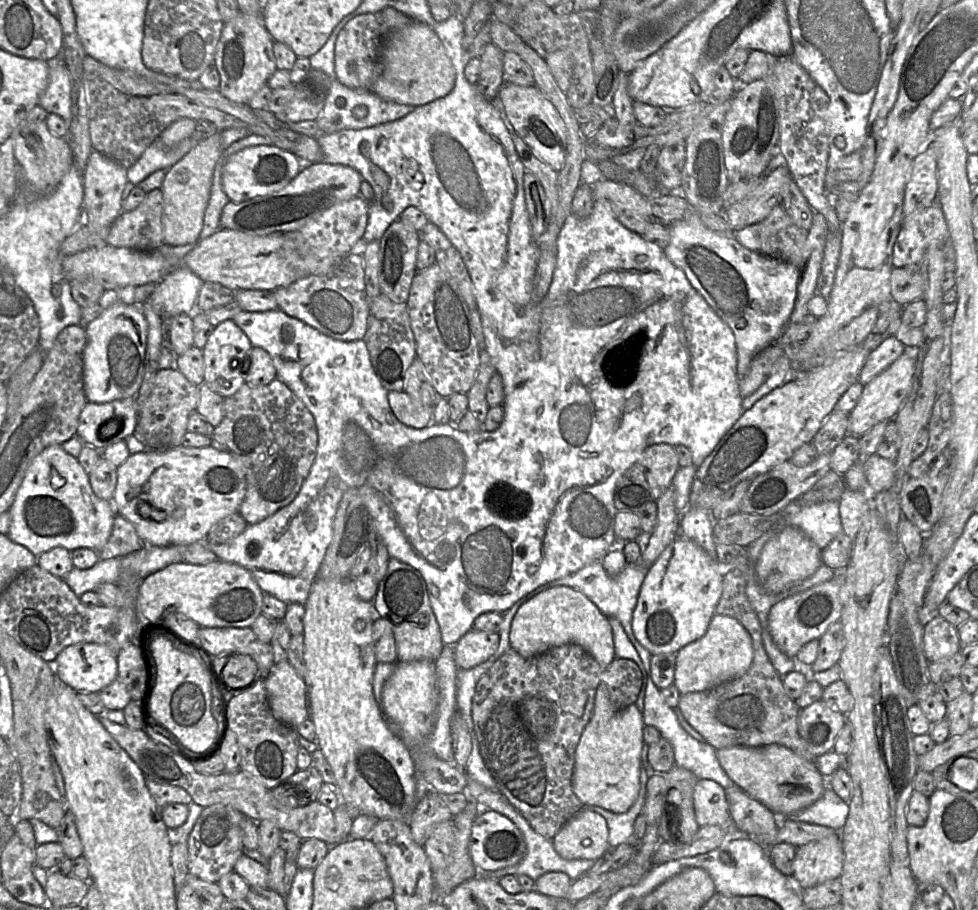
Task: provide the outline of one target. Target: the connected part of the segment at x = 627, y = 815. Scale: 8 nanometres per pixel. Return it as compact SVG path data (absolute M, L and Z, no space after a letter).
M641 765L639 793L632 806L626 812L615 813L599 806L585 806L600 814L606 820L608 828L608 844L610 847L616 847L623 843L630 844L634 847L638 845L640 840L637 840L634 836L633 825L635 819L642 811L649 776L650 774Z

